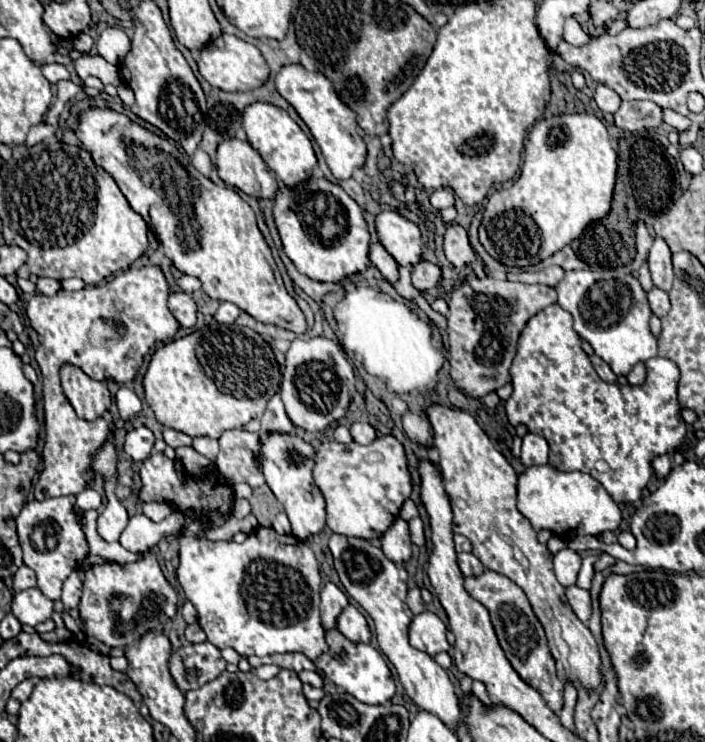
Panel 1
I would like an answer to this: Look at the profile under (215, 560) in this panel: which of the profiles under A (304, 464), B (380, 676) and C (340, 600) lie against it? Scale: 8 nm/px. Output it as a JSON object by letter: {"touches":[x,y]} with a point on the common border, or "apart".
{"A":{"touches":[299,538]},"B":{"touches":[327,645]},"C":{"touches":[319,606]}}

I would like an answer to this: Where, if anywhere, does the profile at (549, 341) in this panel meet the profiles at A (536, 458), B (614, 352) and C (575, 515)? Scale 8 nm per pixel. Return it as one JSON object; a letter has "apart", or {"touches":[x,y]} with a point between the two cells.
{"A":{"touches":[545,441]},"B":{"touches":[572,319]},"C":{"touches":[589,475]}}

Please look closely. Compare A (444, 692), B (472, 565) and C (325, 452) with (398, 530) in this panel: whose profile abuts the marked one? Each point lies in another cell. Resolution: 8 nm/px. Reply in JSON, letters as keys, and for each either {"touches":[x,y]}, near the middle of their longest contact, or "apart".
{"A":{"touches":[389,558]},"B":"apart","C":{"touches":[388,527]}}

